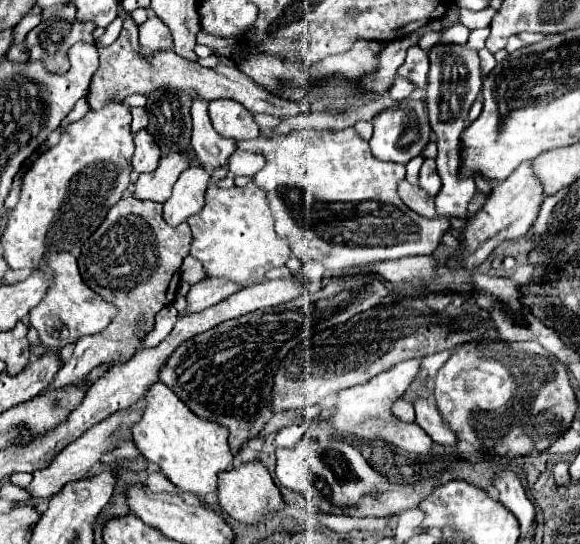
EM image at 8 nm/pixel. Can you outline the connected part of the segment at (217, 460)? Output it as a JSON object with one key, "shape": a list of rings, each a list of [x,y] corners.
{"shape":[[[161,381],[151,385],[145,393],[145,409],[141,419],[131,429],[133,443],[143,457],[165,473],[165,477],[185,493],[195,497],[213,497],[217,491],[217,473],[233,469],[233,455],[227,443],[227,429],[219,423],[197,417],[179,397],[169,391]]]}

